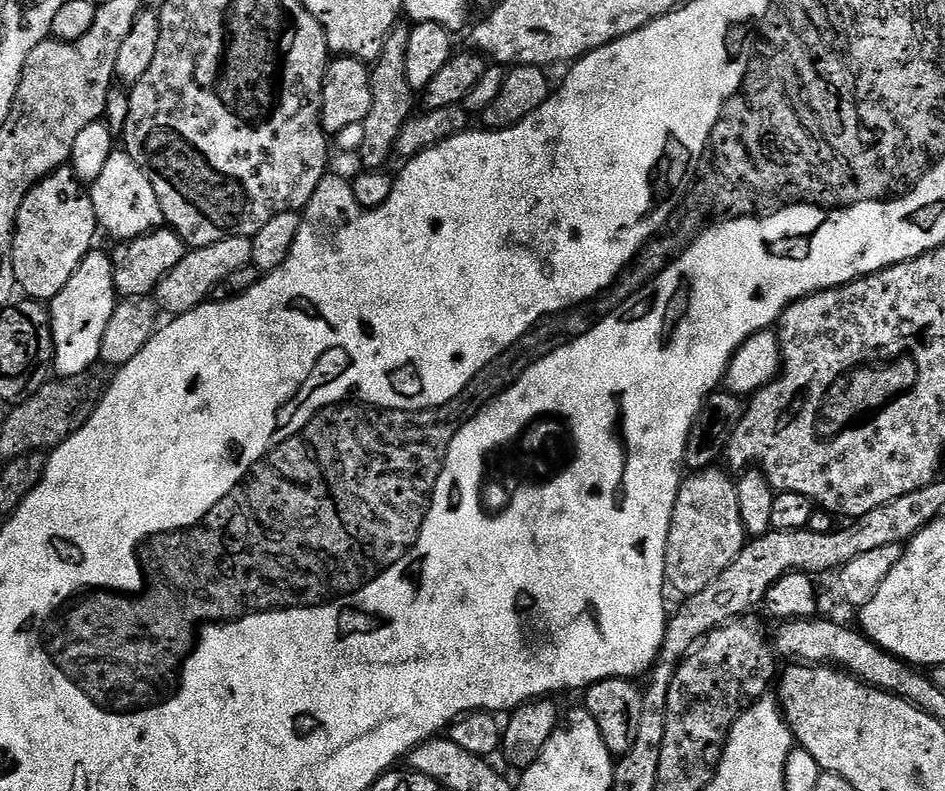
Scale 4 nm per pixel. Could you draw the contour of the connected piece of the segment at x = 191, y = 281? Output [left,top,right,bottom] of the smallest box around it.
[154,236,252,317]

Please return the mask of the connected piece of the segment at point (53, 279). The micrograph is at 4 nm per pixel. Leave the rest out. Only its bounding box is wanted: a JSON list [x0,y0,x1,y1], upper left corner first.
[12,167,98,302]

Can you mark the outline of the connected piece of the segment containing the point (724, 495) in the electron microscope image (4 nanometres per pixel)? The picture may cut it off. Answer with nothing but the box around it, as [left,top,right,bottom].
[664,466,748,598]

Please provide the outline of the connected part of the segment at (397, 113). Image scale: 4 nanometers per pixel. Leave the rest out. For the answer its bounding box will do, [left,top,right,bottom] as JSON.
[358,22,418,170]

